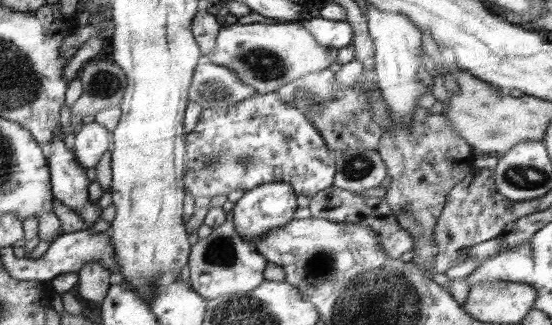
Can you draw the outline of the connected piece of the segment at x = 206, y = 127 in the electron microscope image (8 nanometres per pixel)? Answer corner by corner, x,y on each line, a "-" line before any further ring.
277,91
253,95
229,108
204,109
193,132
186,134
186,150
184,182
194,199
228,196
235,190
251,191
275,182
285,182
294,189
297,196
311,199
333,186
334,176
337,174
335,156
319,133
319,128
315,127
313,121
307,120
301,110
283,103

